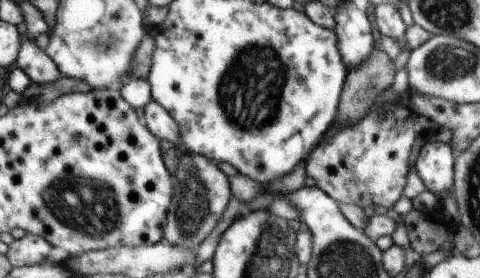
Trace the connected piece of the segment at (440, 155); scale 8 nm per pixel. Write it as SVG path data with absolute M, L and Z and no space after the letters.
M431 140L424 144L414 166L427 191L440 197L454 188L455 157L448 144Z

